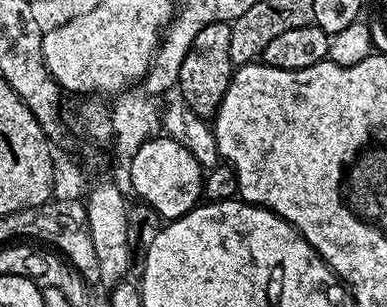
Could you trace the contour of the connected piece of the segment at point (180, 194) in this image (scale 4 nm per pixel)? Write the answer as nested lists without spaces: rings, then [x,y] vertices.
[[[156,137],[154,139],[149,139],[145,141],[143,145],[141,145],[137,153],[130,157],[129,165],[131,165],[131,168],[128,169],[127,175],[129,178],[131,178],[132,189],[140,195],[138,198],[148,206],[152,207],[163,221],[180,219],[180,217],[187,215],[190,211],[192,211],[194,207],[200,206],[201,200],[203,199],[203,180],[205,178],[205,169],[201,166],[201,164],[198,163],[196,157],[193,157],[193,155],[189,153],[189,149],[185,149],[184,145],[181,145],[177,141],[168,137]]]

